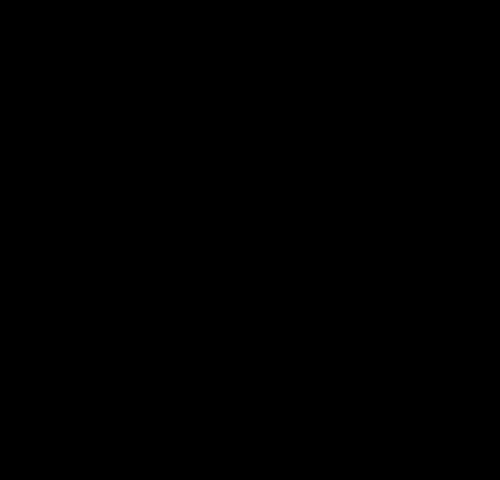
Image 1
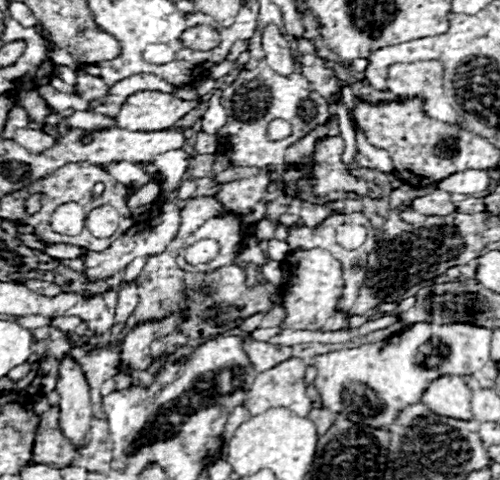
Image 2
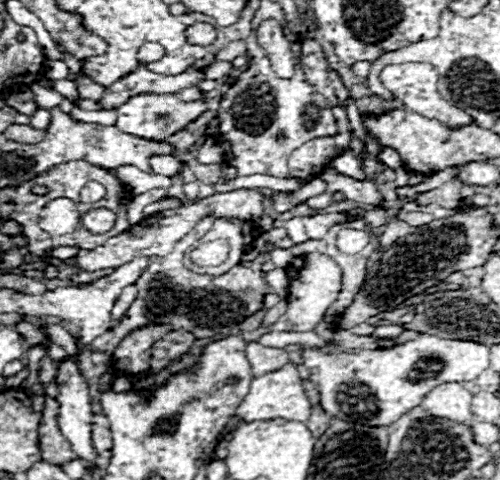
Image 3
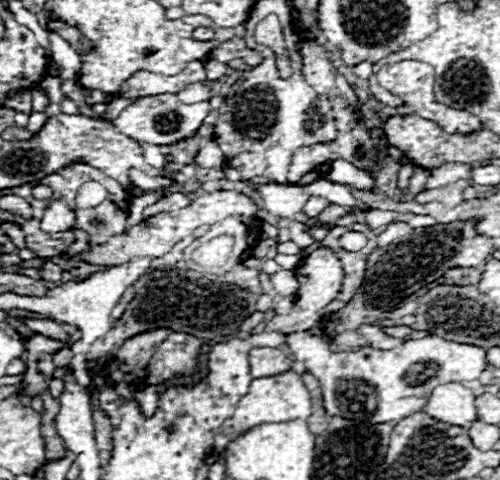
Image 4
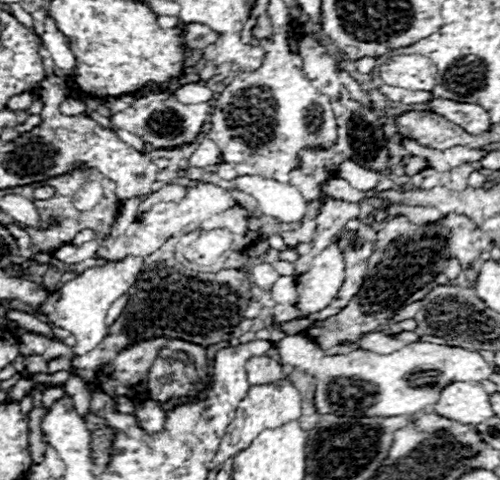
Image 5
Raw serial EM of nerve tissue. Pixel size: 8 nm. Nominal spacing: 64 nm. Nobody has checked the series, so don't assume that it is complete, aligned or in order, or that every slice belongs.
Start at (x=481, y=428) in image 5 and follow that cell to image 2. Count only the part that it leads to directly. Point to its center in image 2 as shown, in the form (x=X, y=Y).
(x=493, y=434)

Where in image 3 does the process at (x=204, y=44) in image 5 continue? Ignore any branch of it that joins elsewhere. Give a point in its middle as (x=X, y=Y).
(x=113, y=8)

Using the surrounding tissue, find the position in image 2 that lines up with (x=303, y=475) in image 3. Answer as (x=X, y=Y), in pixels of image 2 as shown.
(x=306, y=469)

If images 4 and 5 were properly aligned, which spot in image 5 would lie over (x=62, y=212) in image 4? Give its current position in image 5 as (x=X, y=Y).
(x=63, y=211)

